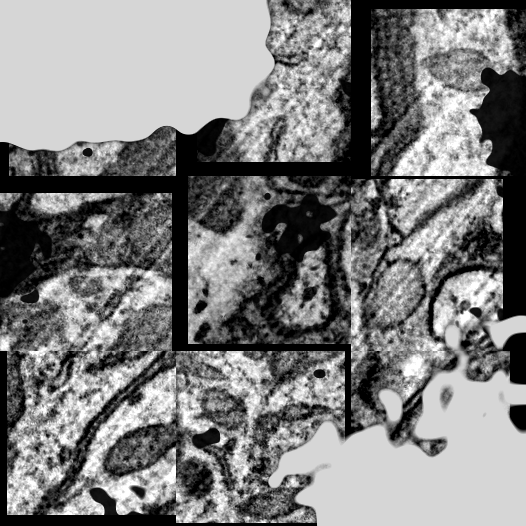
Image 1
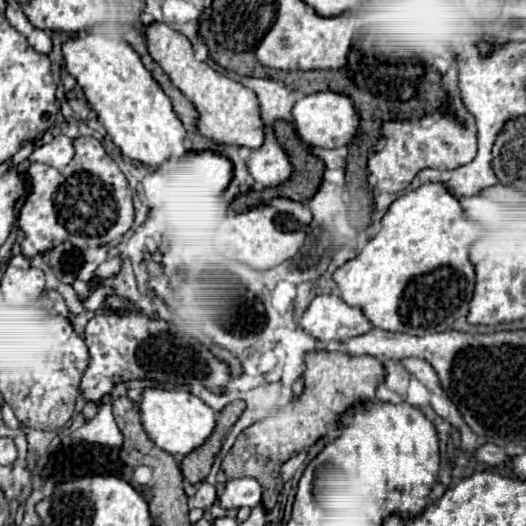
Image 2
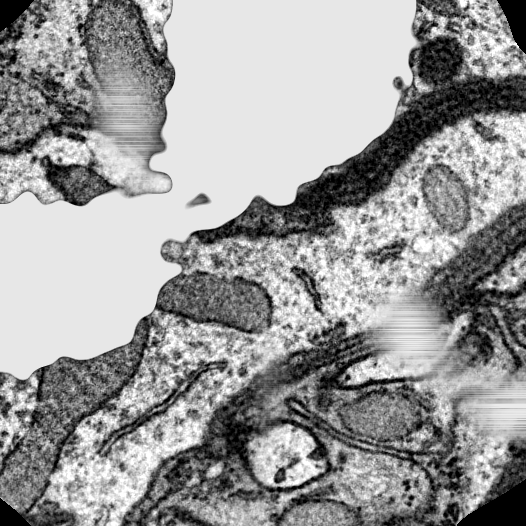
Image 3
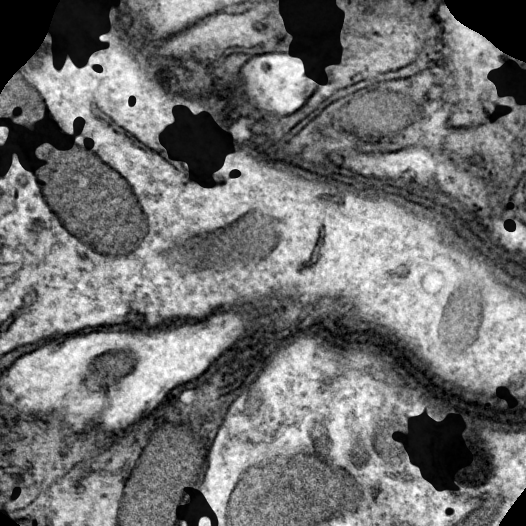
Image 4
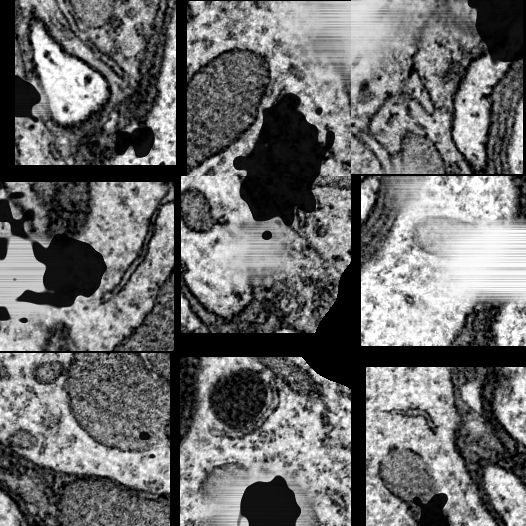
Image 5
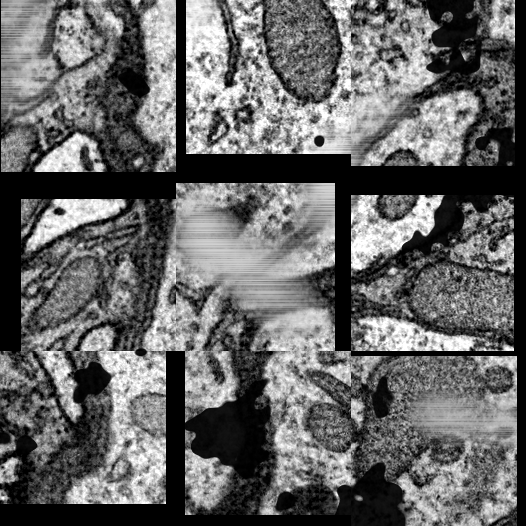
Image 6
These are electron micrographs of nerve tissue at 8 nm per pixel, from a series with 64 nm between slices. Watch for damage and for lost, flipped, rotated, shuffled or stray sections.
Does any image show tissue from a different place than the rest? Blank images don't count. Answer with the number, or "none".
2

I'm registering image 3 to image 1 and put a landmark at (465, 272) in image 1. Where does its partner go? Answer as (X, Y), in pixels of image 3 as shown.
(252, 474)

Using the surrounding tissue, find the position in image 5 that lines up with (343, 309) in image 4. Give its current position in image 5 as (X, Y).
(470, 379)

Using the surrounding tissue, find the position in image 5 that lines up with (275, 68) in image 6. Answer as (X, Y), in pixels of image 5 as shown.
(204, 71)

